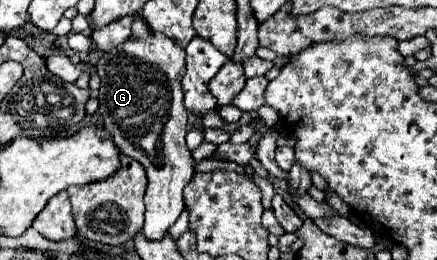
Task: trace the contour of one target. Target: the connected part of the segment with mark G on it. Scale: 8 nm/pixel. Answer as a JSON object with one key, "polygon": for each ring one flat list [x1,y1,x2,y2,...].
{"polygon":[[135,17,133,23,133,37,125,41,123,45,107,51,101,55,97,63,97,73,101,77,99,87,99,113,103,117,103,123,107,125,109,133,113,135,115,145,123,155,129,155,137,159,145,171,147,171,147,191,145,191,145,225,141,229,143,237,149,241,163,239,167,229,179,219,183,205,183,187,193,177,195,161,185,145,185,133,187,133,187,111,183,109,183,69,185,69,185,49,181,49,175,41,169,37,163,37,163,33,149,33,149,27,143,25,143,17]]}

